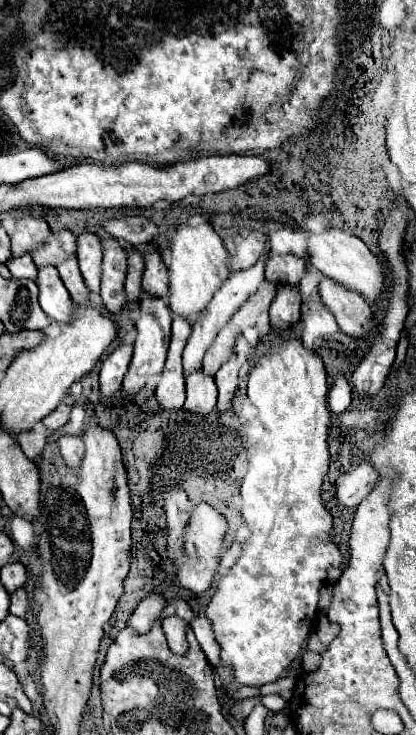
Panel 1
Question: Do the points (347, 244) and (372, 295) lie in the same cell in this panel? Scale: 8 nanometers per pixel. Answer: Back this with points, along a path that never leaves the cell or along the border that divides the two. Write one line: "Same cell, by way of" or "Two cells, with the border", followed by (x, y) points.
Same cell, by way of (360, 270)

